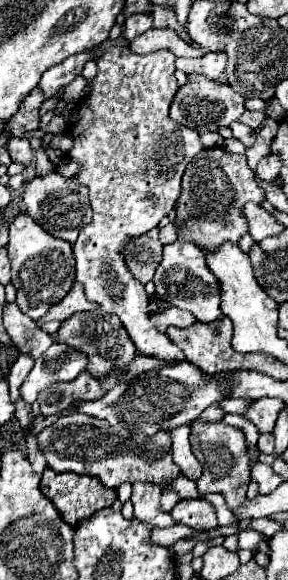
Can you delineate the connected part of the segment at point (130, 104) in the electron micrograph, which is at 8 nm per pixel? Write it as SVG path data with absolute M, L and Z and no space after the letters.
M108 47L96 61L98 75L92 81L92 93L82 99L84 103L80 103L78 107L80 121L76 121L68 131L68 135L74 139L74 147L68 157L76 159L82 165L76 179L90 189L90 203L94 211L92 223L88 223L80 231L76 243L72 245L76 259L76 281L84 285L90 301L96 301L106 313L116 313L122 319L130 339L136 343L142 355L158 357L160 361L182 363L186 361L182 349L178 349L164 333L158 333L158 329L150 325L150 297L144 285L132 277L122 257L122 247L130 239L158 227L160 219L174 209L180 195L182 173L192 157L204 149L196 131L178 125L168 117L170 103L178 91L174 77L174 59L176 57L166 49L150 55L136 55L128 47Z

